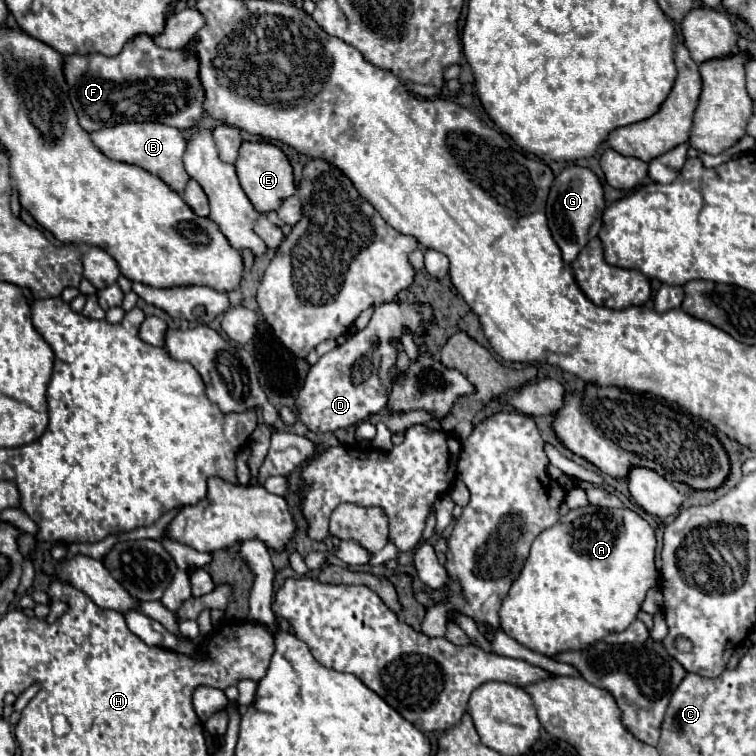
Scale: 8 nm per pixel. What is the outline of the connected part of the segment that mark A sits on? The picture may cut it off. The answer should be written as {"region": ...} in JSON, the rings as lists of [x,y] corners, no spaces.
{"region":[[[590,504],[570,510],[558,520],[558,524],[544,530],[534,540],[518,580],[502,600],[500,628],[522,646],[546,656],[580,650],[582,646],[590,646],[590,642],[602,640],[606,632],[622,632],[630,622],[634,622],[646,592],[658,582],[654,556],[654,528],[636,512],[628,508],[598,508]]]}

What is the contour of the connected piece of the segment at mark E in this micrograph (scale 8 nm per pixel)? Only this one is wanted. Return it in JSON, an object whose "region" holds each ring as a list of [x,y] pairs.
{"region":[[[242,142],[240,154],[238,154],[238,160],[234,166],[236,166],[238,178],[242,180],[242,190],[246,192],[252,206],[262,214],[270,212],[270,210],[278,210],[282,200],[286,200],[288,196],[292,196],[296,192],[292,166],[290,166],[286,154],[270,142]]]}

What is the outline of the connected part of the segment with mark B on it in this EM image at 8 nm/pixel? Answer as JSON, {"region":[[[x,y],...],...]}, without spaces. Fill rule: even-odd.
{"region":[[[128,122],[128,124],[118,124],[118,126],[112,126],[112,128],[92,132],[90,136],[92,136],[94,146],[102,154],[106,154],[108,158],[118,160],[118,162],[136,164],[136,166],[148,170],[150,174],[162,178],[178,194],[182,194],[182,190],[186,188],[186,182],[190,180],[190,176],[186,174],[184,164],[182,164],[182,156],[186,152],[188,142],[178,128],[158,124],[158,122],[144,122],[144,124]]]}

